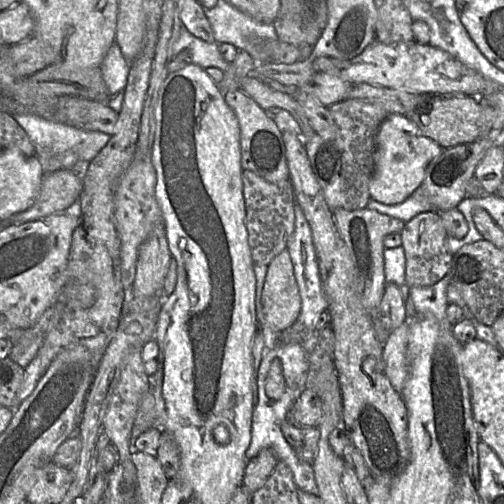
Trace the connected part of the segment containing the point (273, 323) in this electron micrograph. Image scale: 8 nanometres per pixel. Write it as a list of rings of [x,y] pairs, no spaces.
[[[287,248],[268,265],[261,301],[265,321],[275,332],[290,327],[299,318],[301,297]]]

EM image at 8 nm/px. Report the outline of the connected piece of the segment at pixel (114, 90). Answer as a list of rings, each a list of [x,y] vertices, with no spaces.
[[[116,41],[107,51],[100,68],[111,97],[124,90],[127,84],[130,64]]]

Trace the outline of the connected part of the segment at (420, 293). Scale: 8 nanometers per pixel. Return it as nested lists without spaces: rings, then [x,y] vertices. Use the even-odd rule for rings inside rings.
[[[449,272],[437,283],[426,287],[409,287],[408,296],[415,308],[418,317],[434,317],[438,323],[452,329],[446,319],[448,306],[446,292],[451,278]]]

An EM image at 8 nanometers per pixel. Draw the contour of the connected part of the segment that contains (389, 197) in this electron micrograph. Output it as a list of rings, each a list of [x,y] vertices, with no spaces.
[[[389,114],[377,133],[375,170],[369,183],[371,198],[388,205],[403,202],[421,185],[427,166],[442,151],[443,148],[425,136],[408,117]]]

